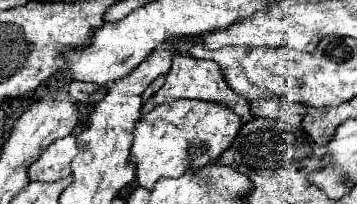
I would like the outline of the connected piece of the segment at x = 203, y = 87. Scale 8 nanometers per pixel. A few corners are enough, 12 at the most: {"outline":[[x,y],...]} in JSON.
{"outline":[[174,54],[166,84],[142,116],[174,98],[230,106],[252,120],[248,100],[230,90],[218,64]]}

